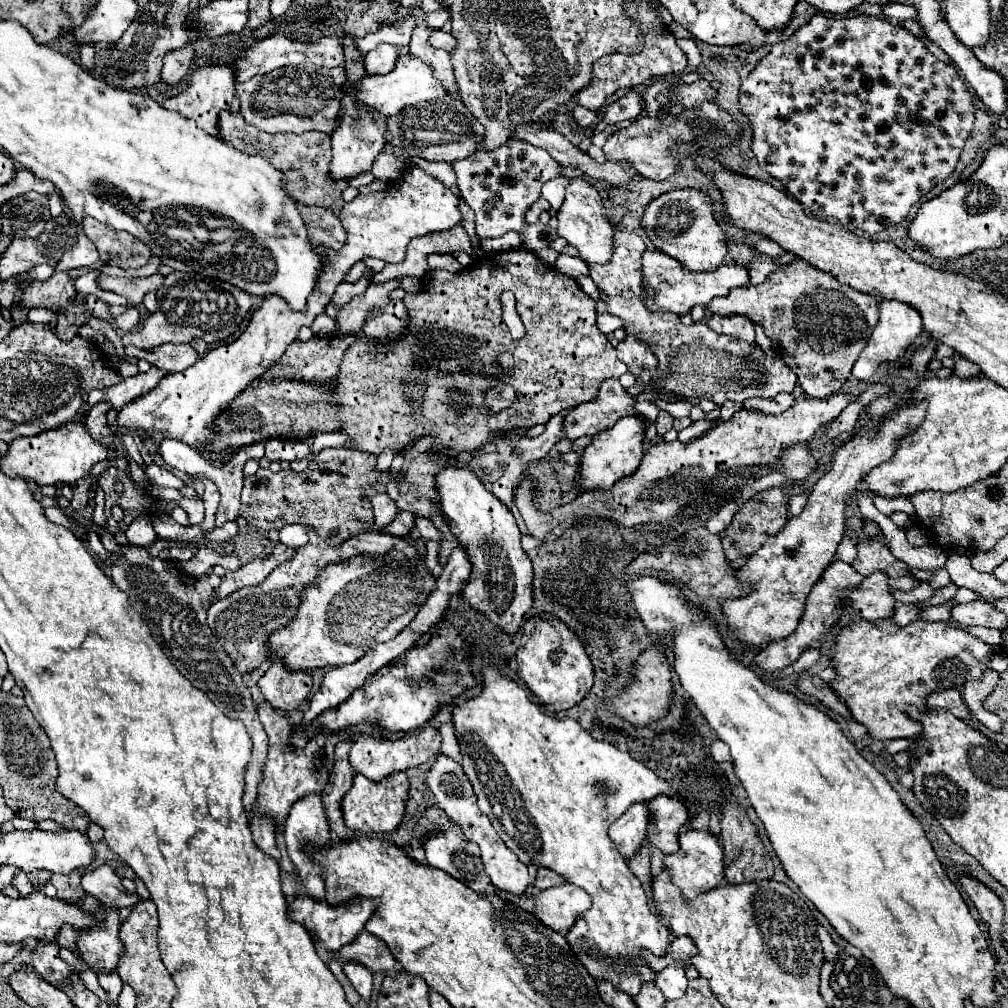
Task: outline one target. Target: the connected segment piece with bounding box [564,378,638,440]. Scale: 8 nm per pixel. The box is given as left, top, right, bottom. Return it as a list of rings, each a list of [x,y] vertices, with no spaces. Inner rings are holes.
[[[616,378],[604,380],[600,384],[596,402],[592,400],[592,402],[580,404],[578,408],[568,412],[568,416],[564,420],[566,438],[576,440],[586,434],[598,434],[598,432],[614,426],[616,420],[638,414],[632,408],[632,404],[634,404],[632,396],[626,394],[626,390],[622,388],[622,384]]]

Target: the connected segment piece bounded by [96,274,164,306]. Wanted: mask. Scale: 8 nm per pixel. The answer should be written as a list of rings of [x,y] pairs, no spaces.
[[[98,274],[96,284],[100,290],[110,290],[128,300],[132,306],[140,306],[142,298],[150,290],[158,290],[164,282],[162,274],[152,274],[148,278],[118,278],[110,274]]]

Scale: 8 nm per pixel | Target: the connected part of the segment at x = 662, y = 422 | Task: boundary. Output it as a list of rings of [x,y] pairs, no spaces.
[[[658,412],[658,420],[656,420],[656,430],[658,434],[662,436],[664,432],[672,430],[672,424],[674,424],[674,418],[668,414],[668,412]]]

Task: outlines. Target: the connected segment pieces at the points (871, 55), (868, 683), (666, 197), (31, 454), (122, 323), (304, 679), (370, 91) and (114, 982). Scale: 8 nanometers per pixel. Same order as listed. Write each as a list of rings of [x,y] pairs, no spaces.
[[[816,14],[810,18],[808,24],[798,28],[788,40],[778,42],[772,46],[770,54],[764,56],[758,66],[748,74],[746,80],[742,80],[740,88],[740,108],[744,114],[748,114],[754,130],[752,138],[752,150],[758,158],[758,164],[776,180],[782,182],[782,186],[804,206],[810,208],[814,216],[832,216],[840,220],[840,224],[850,228],[860,228],[868,234],[876,234],[884,230],[886,226],[898,224],[906,220],[910,208],[920,202],[924,194],[928,194],[934,186],[942,184],[956,168],[958,158],[964,150],[964,144],[970,136],[972,122],[974,122],[974,104],[972,94],[968,92],[962,76],[954,66],[944,64],[938,60],[922,40],[912,36],[906,28],[892,24],[880,16],[826,16]]]
[[[892,618],[868,622],[860,620],[842,630],[842,634],[836,640],[832,664],[838,670],[838,676],[830,686],[842,696],[846,706],[850,708],[856,722],[864,724],[868,732],[878,740],[894,740],[894,738],[912,738],[922,734],[922,726],[918,720],[910,718],[906,708],[916,706],[918,710],[928,712],[926,698],[938,690],[948,688],[964,688],[968,680],[982,680],[984,670],[988,668],[988,662],[994,654],[1000,654],[1000,646],[992,646],[976,636],[970,636],[964,628],[952,626],[950,622],[926,622],[916,620],[906,626],[898,626]]]
[[[682,188],[654,198],[644,210],[642,226],[654,246],[660,252],[680,260],[686,270],[712,272],[726,260],[728,240],[714,218],[714,208],[710,206],[710,200],[706,200],[706,192]]]
[[[70,422],[64,424],[62,428],[46,430],[36,436],[20,438],[10,442],[10,450],[6,456],[2,456],[2,472],[6,476],[22,476],[26,480],[34,480],[38,486],[48,486],[48,484],[74,484],[82,480],[84,476],[90,474],[92,466],[108,460],[110,454],[116,450],[110,448],[104,442],[98,442],[90,438],[86,424],[82,422]]]
[[[128,308],[124,314],[116,316],[116,324],[118,324],[118,326],[120,326],[120,330],[124,330],[124,332],[128,332],[128,330],[136,328],[136,326],[138,326],[138,322],[140,322],[140,314],[138,314],[138,310],[136,310],[136,308]]]
[[[274,660],[258,680],[258,686],[266,702],[278,710],[292,712],[306,702],[312,690],[312,674],[306,670],[288,670],[282,660]]]
[[[404,54],[404,56],[398,56],[396,68],[390,74],[362,78],[360,86],[356,88],[356,94],[358,94],[358,102],[378,108],[384,116],[394,116],[404,106],[414,106],[426,100],[436,100],[446,96],[446,88],[438,84],[438,78],[434,78],[432,68],[424,60],[418,60],[418,56],[414,54]]]
[[[116,970],[114,972],[100,972],[98,980],[100,980],[100,986],[108,992],[110,1000],[116,1004],[116,998],[118,998],[118,994],[122,990],[122,980],[120,980],[118,972]]]

